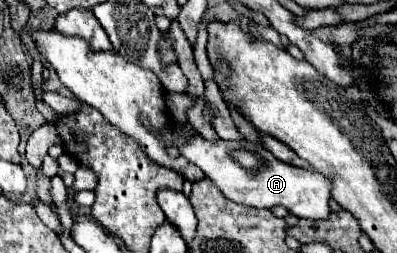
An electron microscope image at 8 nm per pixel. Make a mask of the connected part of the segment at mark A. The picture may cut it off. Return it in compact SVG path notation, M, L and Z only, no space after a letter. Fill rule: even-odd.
M192 131L186 143L178 145L178 149L180 149L180 155L184 155L190 163L198 165L204 171L206 179L210 179L220 189L220 193L234 203L242 203L248 207L266 207L266 209L274 205L284 205L296 217L306 217L306 219L326 219L330 213L330 207L328 207L330 189L332 189L330 179L314 169L300 169L300 167L282 163L262 145L254 145L246 139L208 141L200 133ZM240 145L242 145L242 151L250 151L256 155L258 165L252 171L244 169L234 157L234 153L240 151Z

